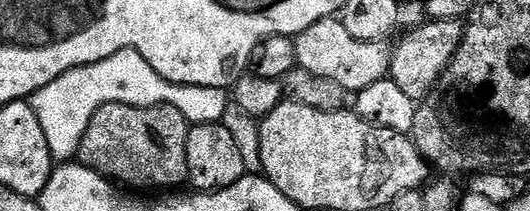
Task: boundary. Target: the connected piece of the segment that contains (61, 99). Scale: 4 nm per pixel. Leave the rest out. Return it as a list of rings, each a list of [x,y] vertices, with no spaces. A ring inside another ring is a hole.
[[[134,49],[116,51],[100,63],[76,67],[60,79],[52,79],[46,87],[29,97],[36,119],[40,119],[40,128],[44,130],[44,139],[48,139],[48,151],[55,162],[69,162],[75,156],[84,139],[84,131],[92,121],[92,115],[108,103],[124,103],[152,107],[153,105],[171,105],[184,115],[191,125],[217,125],[226,114],[228,104],[227,90],[216,87],[196,87],[195,85],[177,85],[164,79]]]

